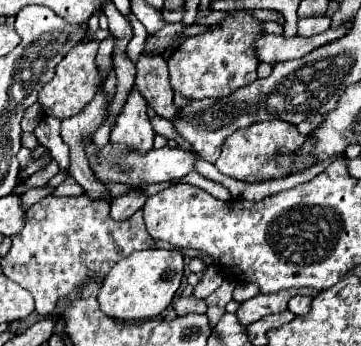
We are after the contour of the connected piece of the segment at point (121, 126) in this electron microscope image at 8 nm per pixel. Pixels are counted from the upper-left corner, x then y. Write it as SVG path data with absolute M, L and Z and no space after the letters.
M134 89L130 101L126 101L126 107L122 109L122 115L118 115L118 123L110 133L110 141L114 145L126 145L138 155L146 155L152 149L154 137L156 133L146 115L146 101Z

